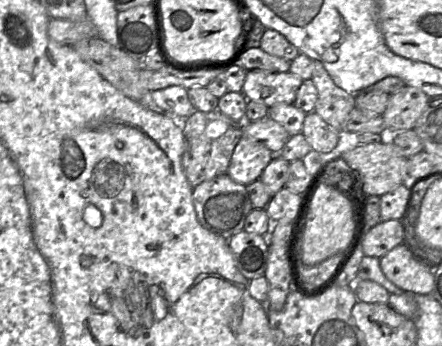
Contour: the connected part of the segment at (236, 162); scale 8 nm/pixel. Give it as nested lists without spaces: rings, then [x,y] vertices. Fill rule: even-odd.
[[[241,137],[237,143],[226,174],[235,182],[245,186],[256,181],[275,157],[263,143]]]

